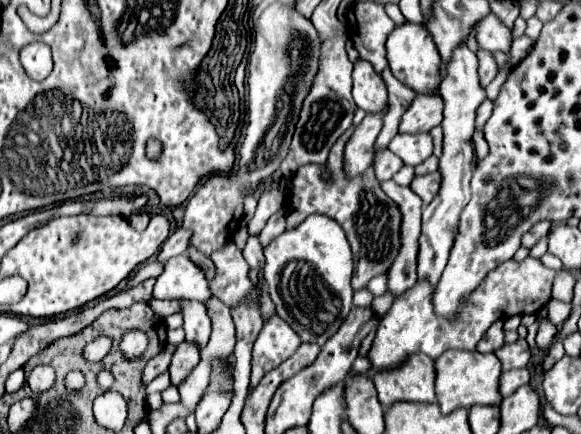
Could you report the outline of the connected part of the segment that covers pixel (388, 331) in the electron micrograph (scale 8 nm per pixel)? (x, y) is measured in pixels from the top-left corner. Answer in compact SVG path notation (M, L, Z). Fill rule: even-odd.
M525 258L523 262L509 260L505 264L499 264L489 276L481 282L481 288L469 296L469 304L465 306L465 312L461 312L461 320L457 324L449 324L449 320L437 320L433 316L433 288L425 288L425 284L415 284L405 296L399 296L389 312L383 316L383 320L377 326L377 334L373 340L373 346L367 354L367 360L371 364L371 374L383 372L383 370L395 370L411 354L423 352L429 358L439 358L445 350L475 350L477 342L483 338L485 330L493 320L505 320L511 316L521 314L535 314L539 312L549 300L551 300L551 286L555 280L555 270L545 268L541 260Z

